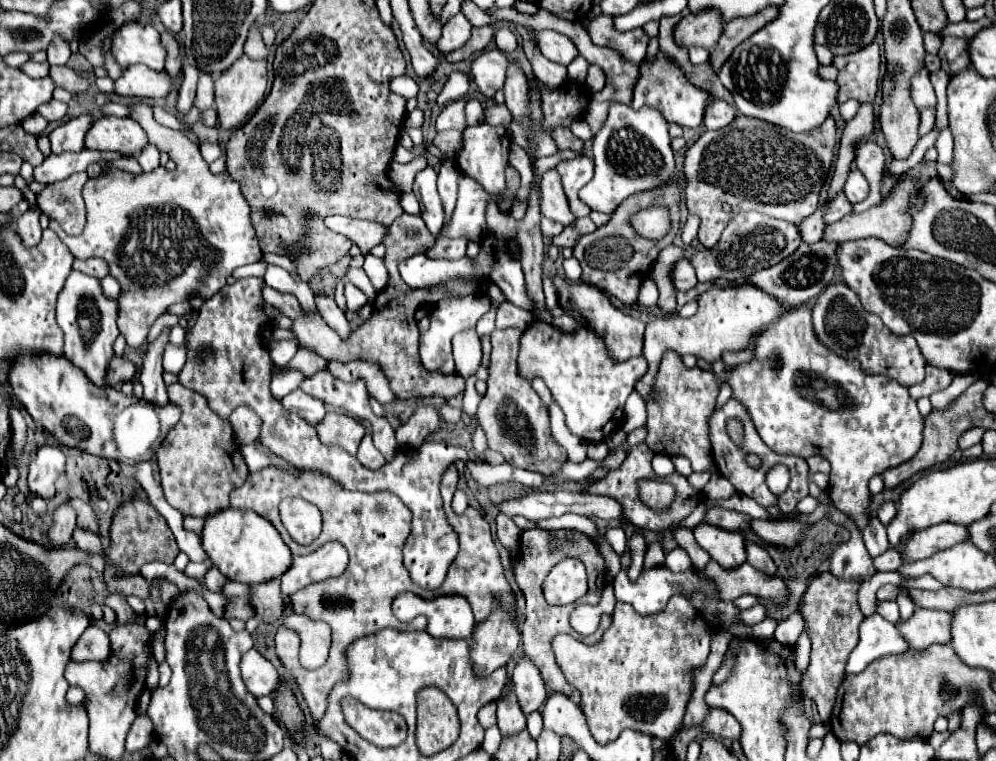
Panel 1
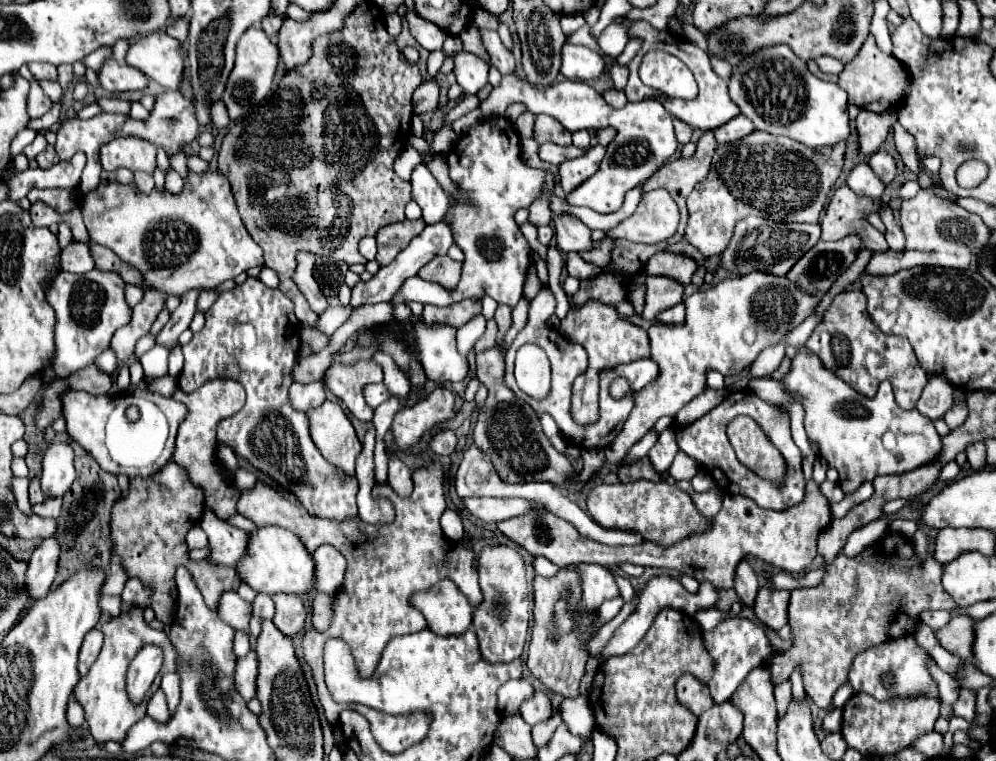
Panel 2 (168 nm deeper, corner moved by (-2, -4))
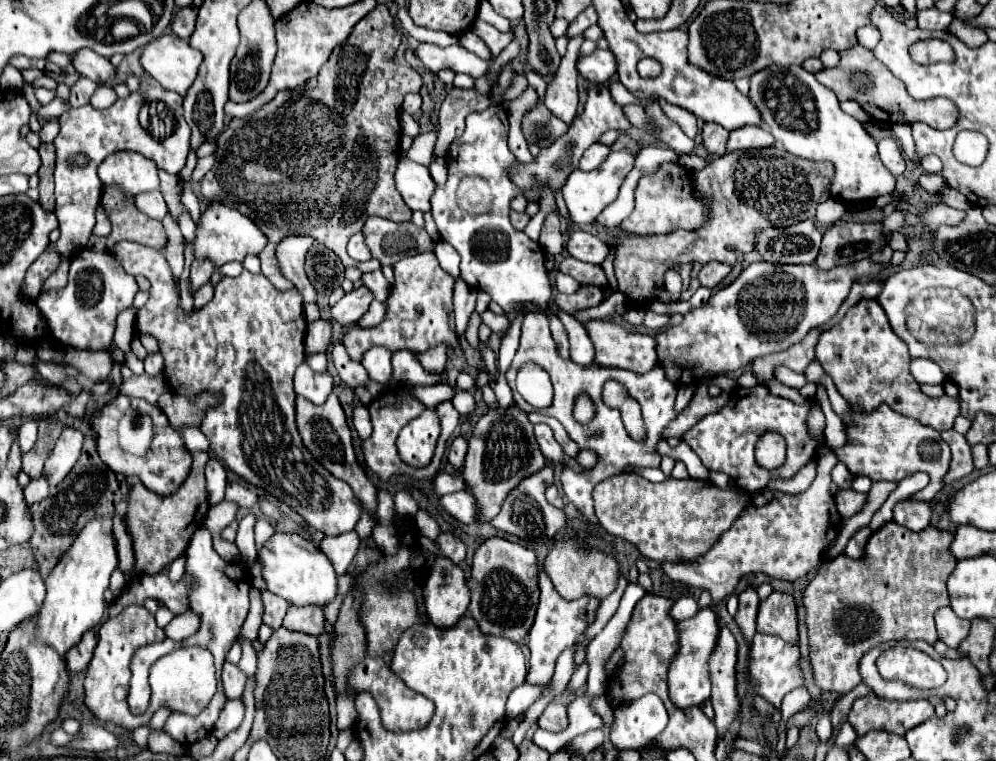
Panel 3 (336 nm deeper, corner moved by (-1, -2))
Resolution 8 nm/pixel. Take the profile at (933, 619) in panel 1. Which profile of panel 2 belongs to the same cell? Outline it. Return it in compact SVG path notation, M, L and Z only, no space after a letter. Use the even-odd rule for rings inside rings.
M952 614L950 626L946 630L938 630L940 644L954 656L962 660L972 658L972 644L974 644L974 618L964 614Z

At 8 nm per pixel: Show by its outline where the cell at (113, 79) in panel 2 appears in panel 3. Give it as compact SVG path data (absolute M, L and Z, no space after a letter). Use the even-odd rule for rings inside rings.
M85 48L85 50L79 50L75 56L73 56L73 66L77 68L77 72L89 80L93 80L95 84L105 84L109 80L113 80L117 76L115 72L115 66L103 58L103 56L97 56L97 52Z

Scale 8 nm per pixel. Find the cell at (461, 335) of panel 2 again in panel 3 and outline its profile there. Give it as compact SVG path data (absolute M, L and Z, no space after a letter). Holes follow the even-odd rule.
M463 280L455 282L455 294L453 294L453 304L455 304L455 322L457 322L457 338L465 338L465 330L469 324L471 314L475 312L475 300L477 300L477 290L469 288Z

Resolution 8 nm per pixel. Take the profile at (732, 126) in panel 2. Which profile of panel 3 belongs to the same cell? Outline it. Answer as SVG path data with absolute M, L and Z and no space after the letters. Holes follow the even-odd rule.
M757 124L757 126L737 128L737 132L731 132L729 140L727 140L727 150L767 148L773 144L775 144L775 138L771 136L771 132L763 124Z

